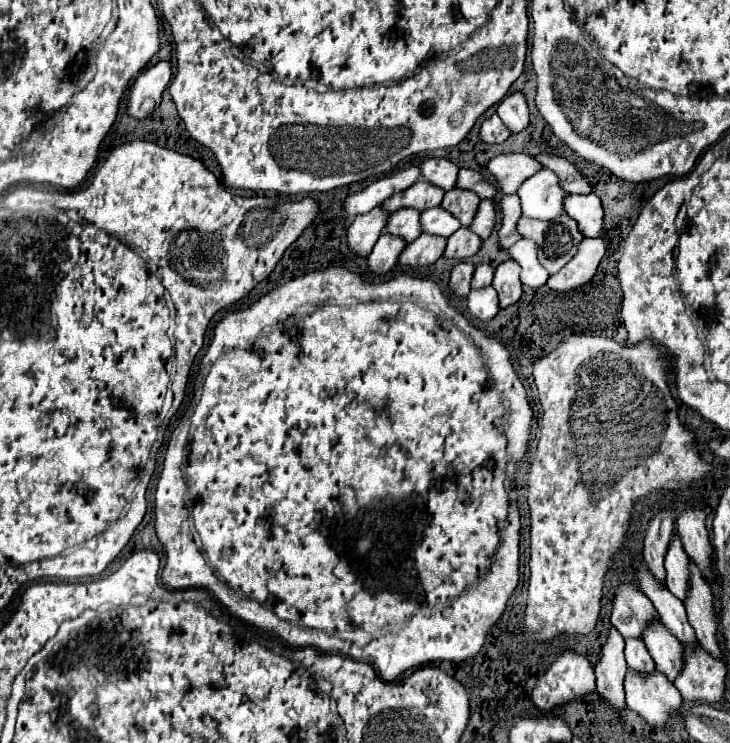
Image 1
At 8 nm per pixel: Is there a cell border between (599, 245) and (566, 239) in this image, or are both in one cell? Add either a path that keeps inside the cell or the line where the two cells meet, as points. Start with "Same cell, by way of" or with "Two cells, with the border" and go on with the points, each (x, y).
Two cells, with the border (550, 275), (559, 272), (567, 262), (570, 262), (575, 257), (584, 237)

